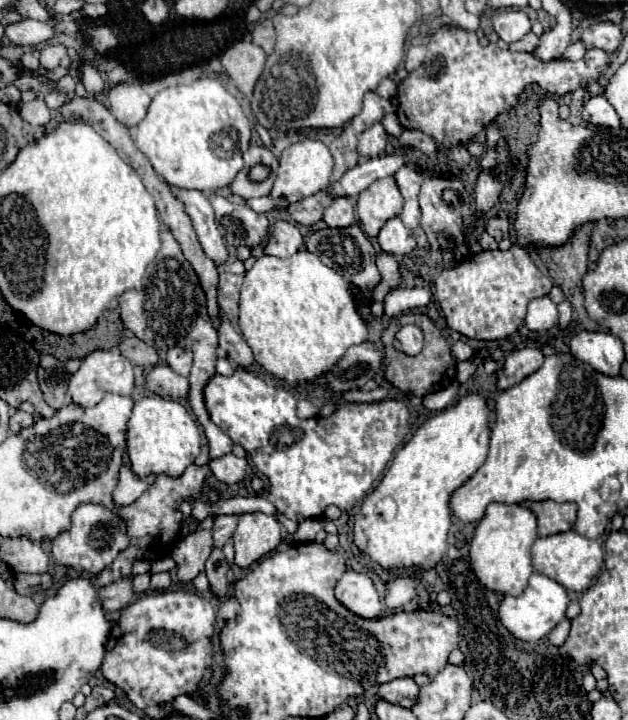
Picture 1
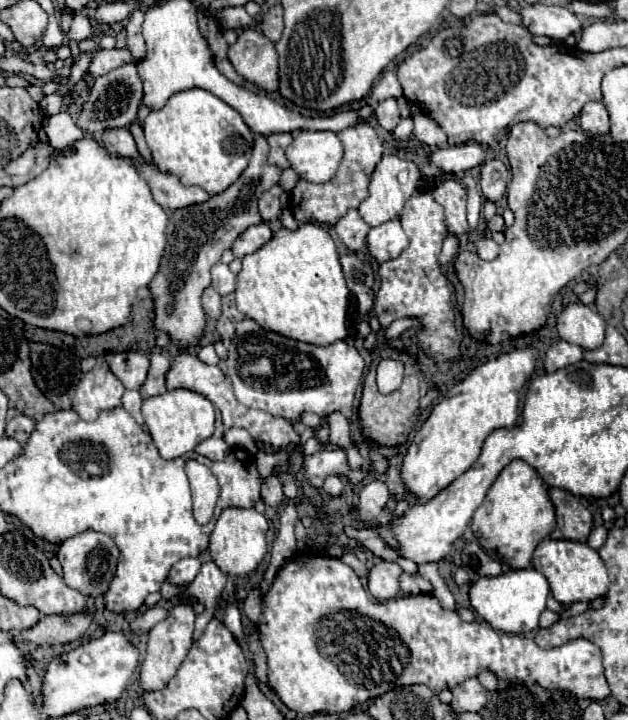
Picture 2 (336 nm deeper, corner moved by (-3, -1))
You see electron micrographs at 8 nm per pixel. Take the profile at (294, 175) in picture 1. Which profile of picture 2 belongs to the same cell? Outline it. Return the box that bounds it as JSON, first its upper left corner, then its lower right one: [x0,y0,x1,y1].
[287,130,343,184]

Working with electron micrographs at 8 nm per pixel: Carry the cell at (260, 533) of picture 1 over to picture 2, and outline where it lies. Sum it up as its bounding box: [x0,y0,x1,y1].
[209,508,267,576]

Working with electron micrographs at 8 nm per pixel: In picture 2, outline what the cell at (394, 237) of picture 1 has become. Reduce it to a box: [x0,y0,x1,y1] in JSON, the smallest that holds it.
[367,220,409,262]

